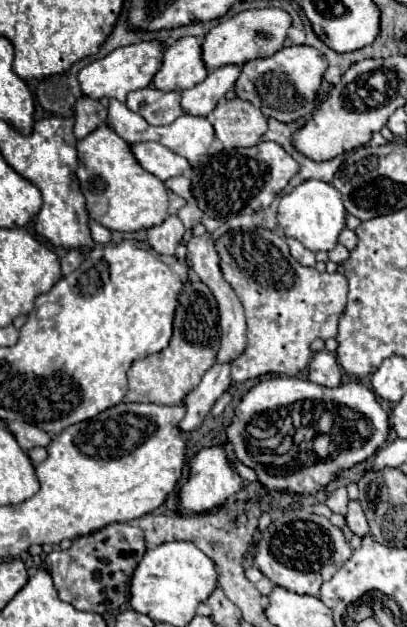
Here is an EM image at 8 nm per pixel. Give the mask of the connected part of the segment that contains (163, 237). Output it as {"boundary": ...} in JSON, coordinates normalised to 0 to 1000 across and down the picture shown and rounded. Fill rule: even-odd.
{"boundary":[[[437,343],[408,346],[393,359],[364,365],[359,384],[388,400],[388,404],[428,404],[432,391],[447,384],[452,375],[452,359]]]}

